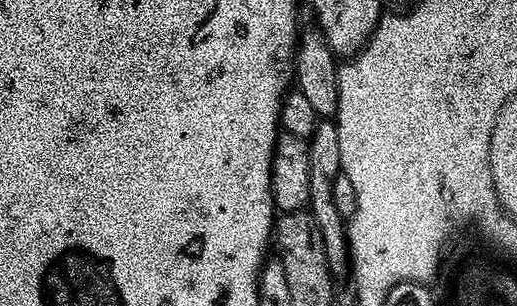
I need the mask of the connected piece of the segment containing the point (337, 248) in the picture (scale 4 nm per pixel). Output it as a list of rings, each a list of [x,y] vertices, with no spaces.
[[[330,119],[319,120],[308,139],[308,169],[310,179],[309,212],[316,219],[316,227],[320,227],[320,239],[324,239],[324,255],[331,274],[347,272],[350,265],[350,247],[346,240],[347,222],[336,211],[336,203],[332,203],[332,183],[342,172],[340,163],[340,131],[337,124]]]

